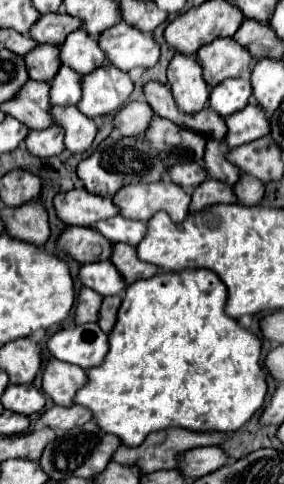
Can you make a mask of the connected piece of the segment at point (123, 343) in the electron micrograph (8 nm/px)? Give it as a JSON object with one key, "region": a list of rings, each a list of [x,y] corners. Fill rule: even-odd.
{"region":[[[188,269],[188,271],[180,271],[180,273],[158,273],[146,281],[136,281],[132,283],[126,291],[124,291],[124,299],[122,299],[122,307],[118,311],[118,321],[116,321],[116,329],[108,335],[108,343],[110,343],[110,351],[106,355],[106,359],[102,361],[102,365],[94,367],[88,371],[88,383],[86,387],[82,387],[76,393],[74,403],[88,407],[94,417],[98,419],[98,425],[102,431],[114,433],[122,439],[124,445],[136,447],[140,445],[148,433],[160,431],[160,429],[168,429],[168,427],[184,427],[184,429],[192,429],[192,431],[220,431],[220,433],[234,433],[236,429],[240,429],[246,421],[250,421],[250,417],[264,405],[266,393],[268,393],[268,385],[266,385],[266,373],[262,369],[260,363],[260,351],[262,351],[262,343],[260,339],[250,333],[248,329],[240,327],[240,323],[232,317],[228,317],[224,313],[226,309],[226,287],[224,283],[220,283],[220,277],[214,271],[208,269]]]}

